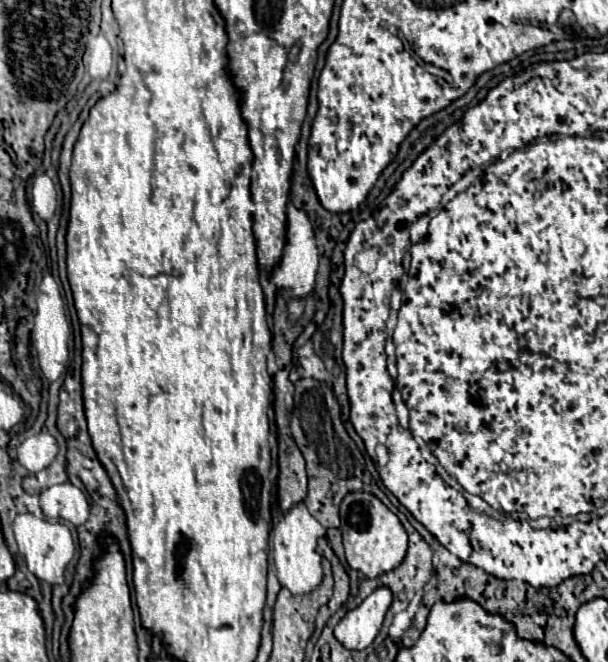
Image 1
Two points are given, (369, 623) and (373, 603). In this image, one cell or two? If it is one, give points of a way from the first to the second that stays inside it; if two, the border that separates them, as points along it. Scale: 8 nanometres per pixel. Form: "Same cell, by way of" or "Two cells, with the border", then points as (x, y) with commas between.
Same cell, by way of (363, 611)

